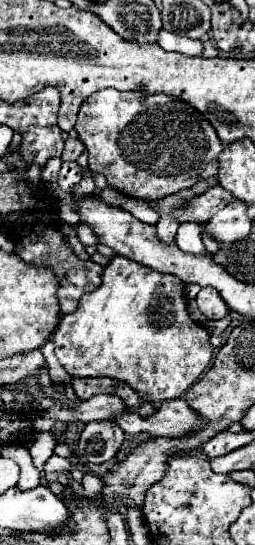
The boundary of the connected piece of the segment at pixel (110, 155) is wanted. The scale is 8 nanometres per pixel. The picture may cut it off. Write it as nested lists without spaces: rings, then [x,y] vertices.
[[[111,87],[101,89],[81,103],[75,131],[89,151],[89,169],[103,173],[109,187],[143,201],[173,195],[181,189],[193,187],[199,179],[217,175],[217,157],[223,151],[217,131],[209,125],[203,113],[167,93],[145,95],[143,91],[117,91]]]

